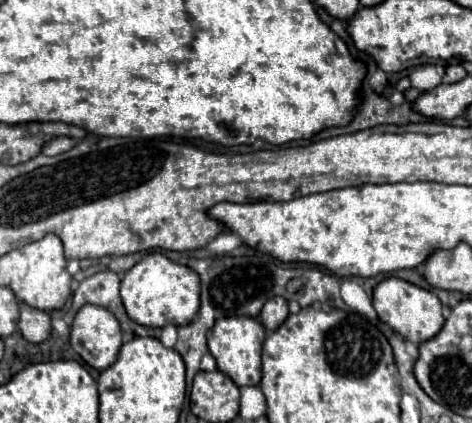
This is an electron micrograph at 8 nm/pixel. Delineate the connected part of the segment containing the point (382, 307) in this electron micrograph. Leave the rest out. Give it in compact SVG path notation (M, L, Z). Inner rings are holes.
M389 276L385 280L381 280L375 290L373 290L373 306L377 316L389 324L395 332L399 332L403 338L419 344L425 342L425 338L433 338L433 334L437 334L437 330L441 330L443 326L443 314L441 314L441 302L439 298L425 288L419 288L407 280Z

